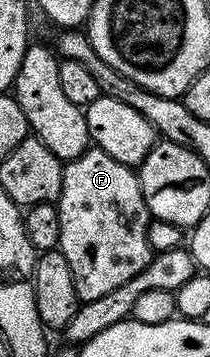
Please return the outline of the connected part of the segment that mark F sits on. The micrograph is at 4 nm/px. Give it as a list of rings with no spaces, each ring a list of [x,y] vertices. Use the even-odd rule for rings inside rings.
[[[88,148],[77,159],[64,163],[63,193],[59,195],[57,207],[61,218],[61,238],[57,250],[65,254],[65,262],[69,262],[69,270],[73,270],[73,286],[77,286],[80,301],[102,298],[117,290],[117,286],[125,286],[129,278],[145,270],[153,255],[147,240],[147,228],[153,217],[143,197],[138,171],[132,165],[109,158],[109,154],[100,148]]]

